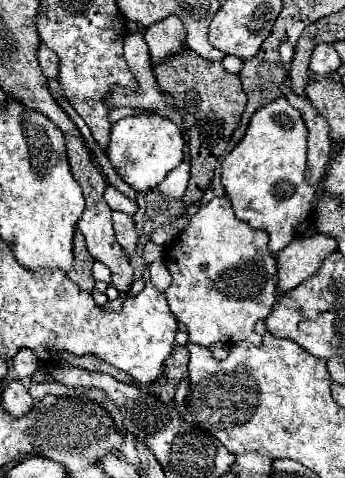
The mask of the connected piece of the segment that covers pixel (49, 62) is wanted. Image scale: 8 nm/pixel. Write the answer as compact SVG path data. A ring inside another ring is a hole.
M45 44L39 46L39 66L43 68L43 74L49 78L49 80L57 80L59 78L59 58L55 52L51 52Z

